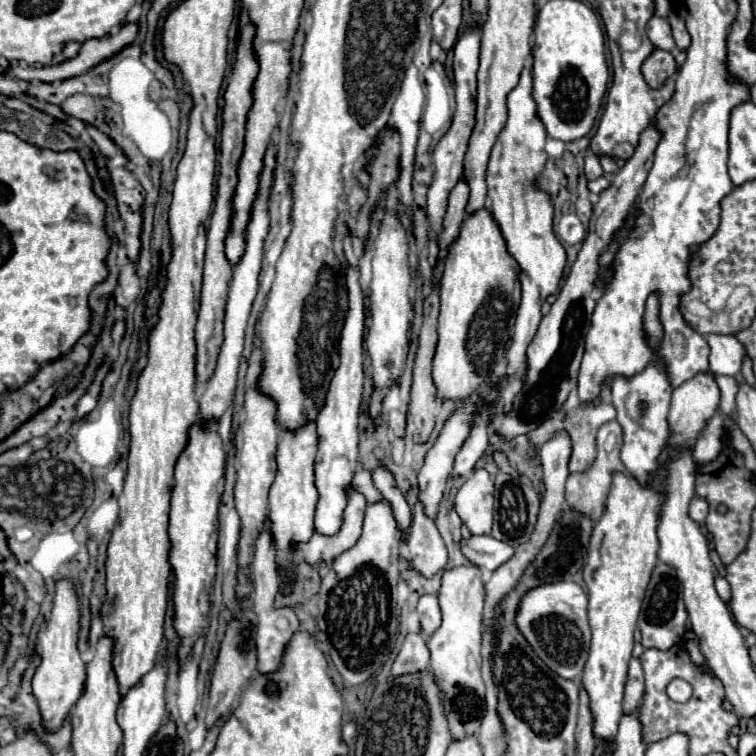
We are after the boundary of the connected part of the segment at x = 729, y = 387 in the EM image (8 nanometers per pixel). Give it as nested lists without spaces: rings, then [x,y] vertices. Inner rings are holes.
[[[719,375],[717,383],[719,383],[720,389],[718,410],[723,415],[733,415],[733,411],[735,411],[735,395],[739,391],[739,381],[737,381],[737,377],[723,377],[723,375]]]

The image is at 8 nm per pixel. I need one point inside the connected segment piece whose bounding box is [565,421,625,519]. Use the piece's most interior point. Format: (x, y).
(586, 492)

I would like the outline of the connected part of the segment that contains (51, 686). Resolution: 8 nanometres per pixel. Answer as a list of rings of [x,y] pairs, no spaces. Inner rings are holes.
[[[67,579],[57,581],[57,591],[53,599],[53,611],[45,629],[39,633],[39,655],[41,665],[33,677],[33,695],[39,703],[41,725],[45,731],[57,731],[67,719],[69,711],[83,695],[85,687],[85,663],[77,649],[77,631],[79,631],[79,599],[75,595],[73,583]]]

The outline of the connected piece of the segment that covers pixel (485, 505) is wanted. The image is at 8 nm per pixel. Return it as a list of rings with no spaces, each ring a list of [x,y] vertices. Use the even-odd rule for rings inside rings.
[[[475,469],[455,495],[455,511],[471,535],[489,535],[493,523],[493,481],[485,469]]]

